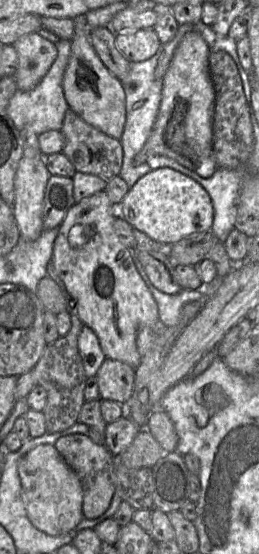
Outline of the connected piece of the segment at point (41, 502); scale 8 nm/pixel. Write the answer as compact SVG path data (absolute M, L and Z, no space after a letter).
M38 445L26 453L18 463L18 474L27 516L38 530L58 536L74 529L84 518L81 481L54 445Z

